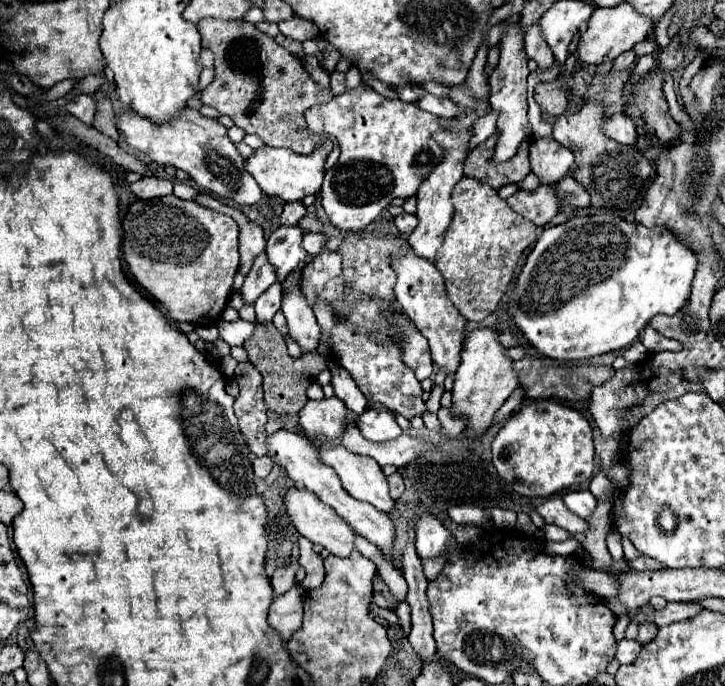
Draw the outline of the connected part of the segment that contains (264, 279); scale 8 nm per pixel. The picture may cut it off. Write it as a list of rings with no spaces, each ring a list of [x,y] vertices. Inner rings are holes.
[[[265,252],[261,256],[255,258],[249,274],[245,276],[245,284],[241,288],[241,296],[247,304],[255,304],[255,300],[261,296],[261,292],[267,290],[267,286],[271,286],[273,282],[277,282],[277,272],[275,268],[267,262]]]

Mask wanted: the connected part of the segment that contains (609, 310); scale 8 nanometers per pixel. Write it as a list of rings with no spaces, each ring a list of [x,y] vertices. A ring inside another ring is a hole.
[[[615,214],[575,216],[541,234],[539,242],[527,256],[507,308],[515,326],[541,354],[561,362],[585,360],[633,344],[653,316],[671,316],[687,306],[695,270],[695,252],[679,242],[667,228],[647,228]]]

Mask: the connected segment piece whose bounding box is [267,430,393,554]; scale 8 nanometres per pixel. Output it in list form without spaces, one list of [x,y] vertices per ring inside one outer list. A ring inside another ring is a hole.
[[[277,430],[275,434],[267,436],[267,446],[269,446],[269,452],[267,456],[271,456],[281,468],[287,470],[289,478],[297,484],[297,486],[303,486],[303,488],[309,488],[311,492],[315,492],[327,506],[331,506],[357,534],[365,536],[369,542],[373,542],[377,548],[383,550],[383,554],[393,554],[391,546],[393,546],[393,524],[391,524],[391,518],[369,506],[367,502],[361,502],[361,500],[355,500],[353,496],[349,496],[339,478],[337,478],[337,472],[331,470],[329,466],[325,466],[319,458],[317,458],[317,450],[311,446],[311,442],[301,436],[301,434],[295,434],[295,432],[289,432],[289,430]]]

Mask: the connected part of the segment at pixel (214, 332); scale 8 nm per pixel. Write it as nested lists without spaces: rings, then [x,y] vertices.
[[[196,325],[194,331],[199,334],[201,339],[209,343],[213,343],[219,338],[218,329],[216,326],[198,327]]]

